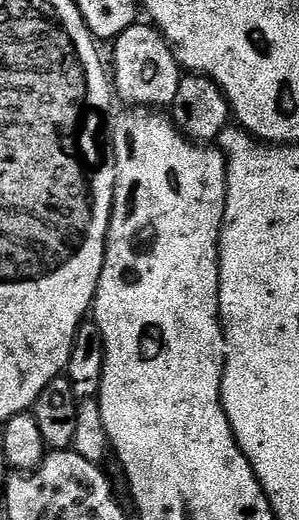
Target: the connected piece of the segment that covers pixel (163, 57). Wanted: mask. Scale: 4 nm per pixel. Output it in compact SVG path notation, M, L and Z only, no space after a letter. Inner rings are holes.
M151 23L131 25L116 38L111 49L110 81L114 86L115 96L119 100L121 97L126 103L125 106L170 107L174 103L174 95L178 95L182 70L176 56L172 54L171 45L155 25Z

